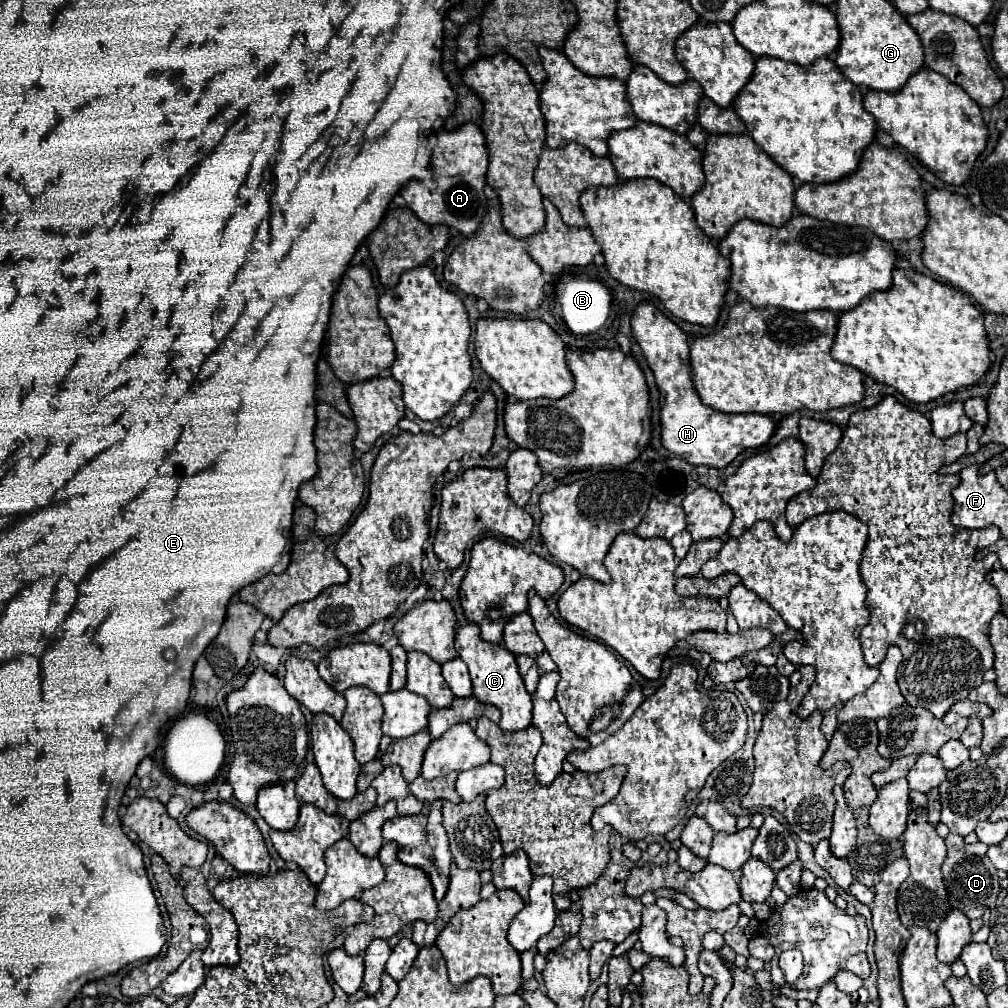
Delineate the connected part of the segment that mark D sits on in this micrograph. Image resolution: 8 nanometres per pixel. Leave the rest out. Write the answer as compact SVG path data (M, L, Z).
M949 834L945 838L947 858L943 862L943 882L947 886L947 898L953 910L961 910L969 920L977 920L983 916L983 910L995 906L995 900L1001 892L997 870L991 866L987 856L969 856L965 852L965 842L959 834Z

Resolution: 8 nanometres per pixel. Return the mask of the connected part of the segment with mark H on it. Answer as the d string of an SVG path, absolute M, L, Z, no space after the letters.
M641 302L631 316L633 338L641 346L661 392L661 440L663 446L687 460L711 468L729 466L747 448L759 448L775 434L777 424L765 414L725 414L705 406L693 386L687 336L655 304Z

